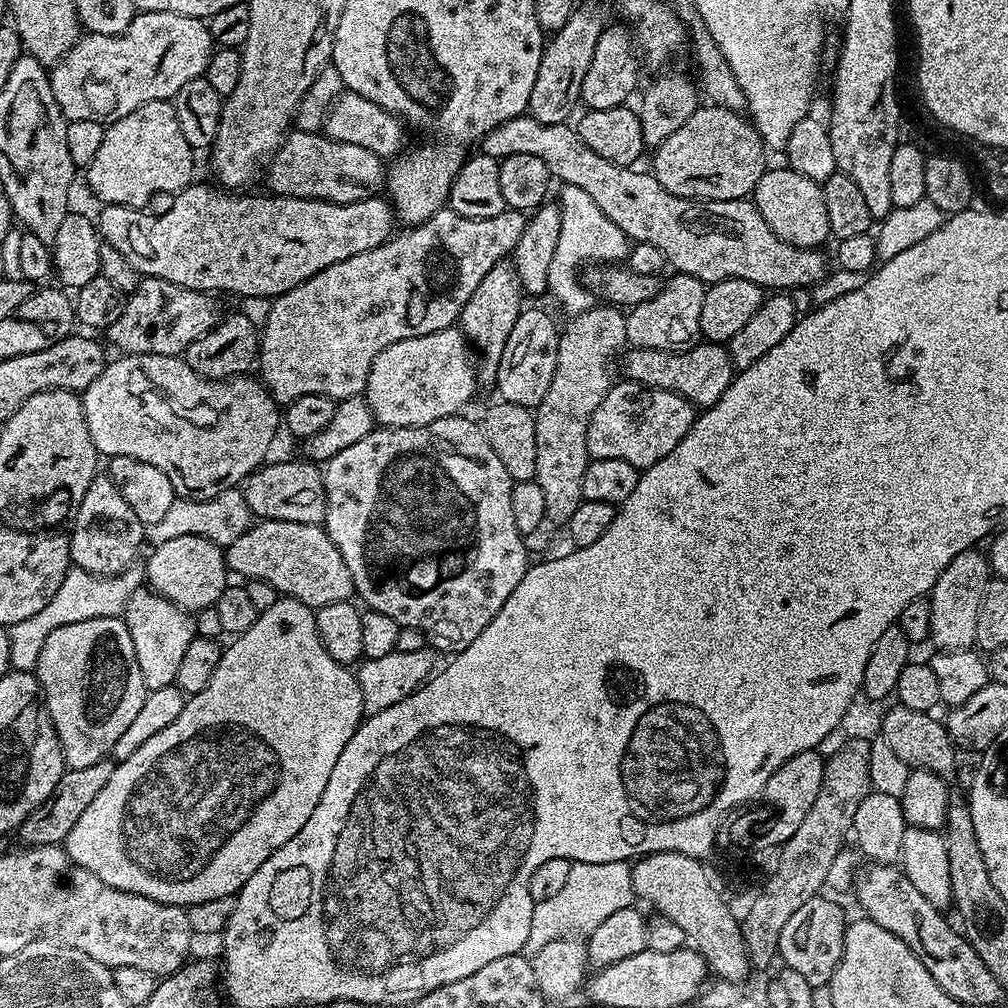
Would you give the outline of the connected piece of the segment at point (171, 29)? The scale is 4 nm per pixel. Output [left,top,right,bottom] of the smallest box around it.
[51,11,213,126]

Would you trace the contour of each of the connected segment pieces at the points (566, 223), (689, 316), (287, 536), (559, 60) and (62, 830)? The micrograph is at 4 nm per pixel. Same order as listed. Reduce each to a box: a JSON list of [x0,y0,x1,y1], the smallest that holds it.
[[548,184,630,317],[626,274,706,352],[224,520,354,610],[527,4,605,124],[18,758,113,848]]

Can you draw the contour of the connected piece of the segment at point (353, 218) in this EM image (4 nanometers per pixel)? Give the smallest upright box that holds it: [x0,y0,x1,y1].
[98,182,397,298]

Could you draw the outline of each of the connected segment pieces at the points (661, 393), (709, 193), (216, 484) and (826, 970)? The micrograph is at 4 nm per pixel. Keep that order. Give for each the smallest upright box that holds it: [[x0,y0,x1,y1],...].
[[586,382,698,470],[650,104,766,200],[82,354,282,500],[779,894,844,986]]

